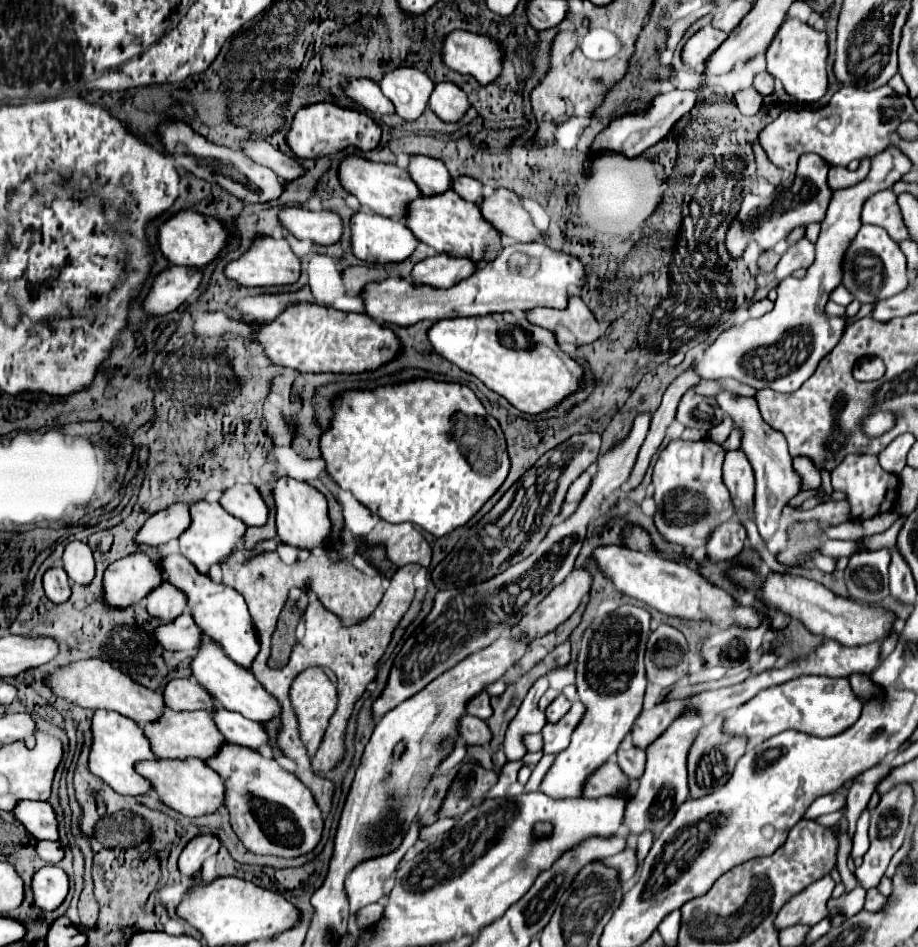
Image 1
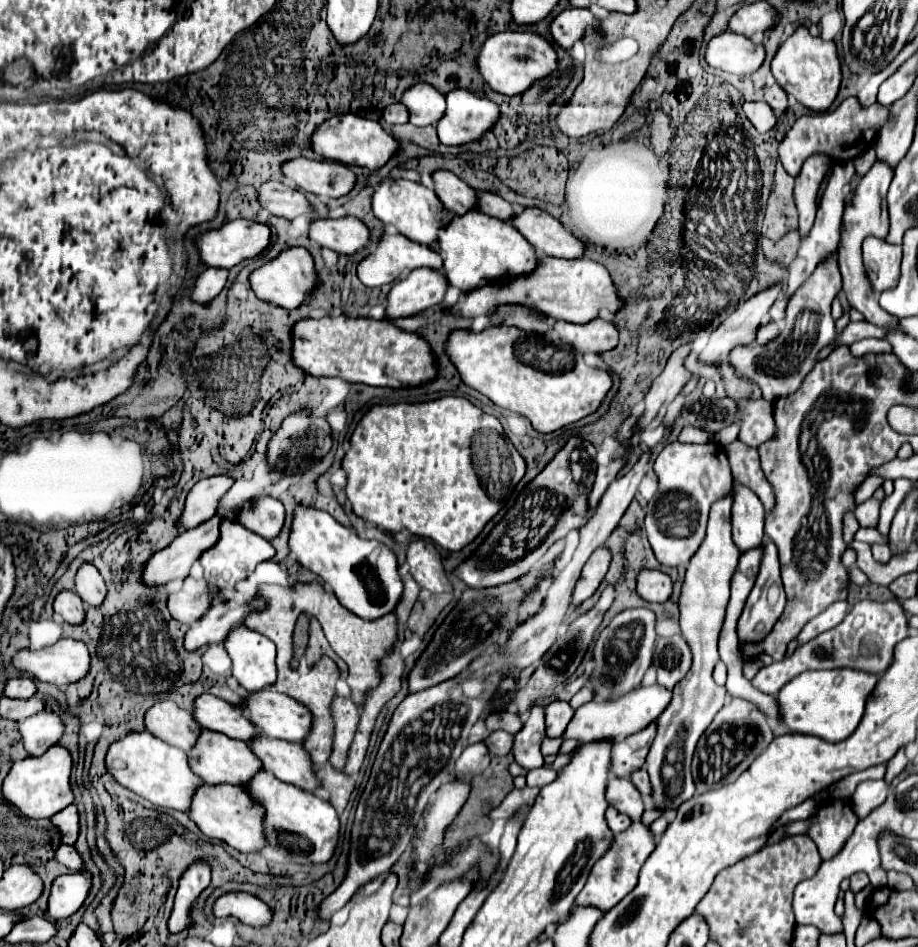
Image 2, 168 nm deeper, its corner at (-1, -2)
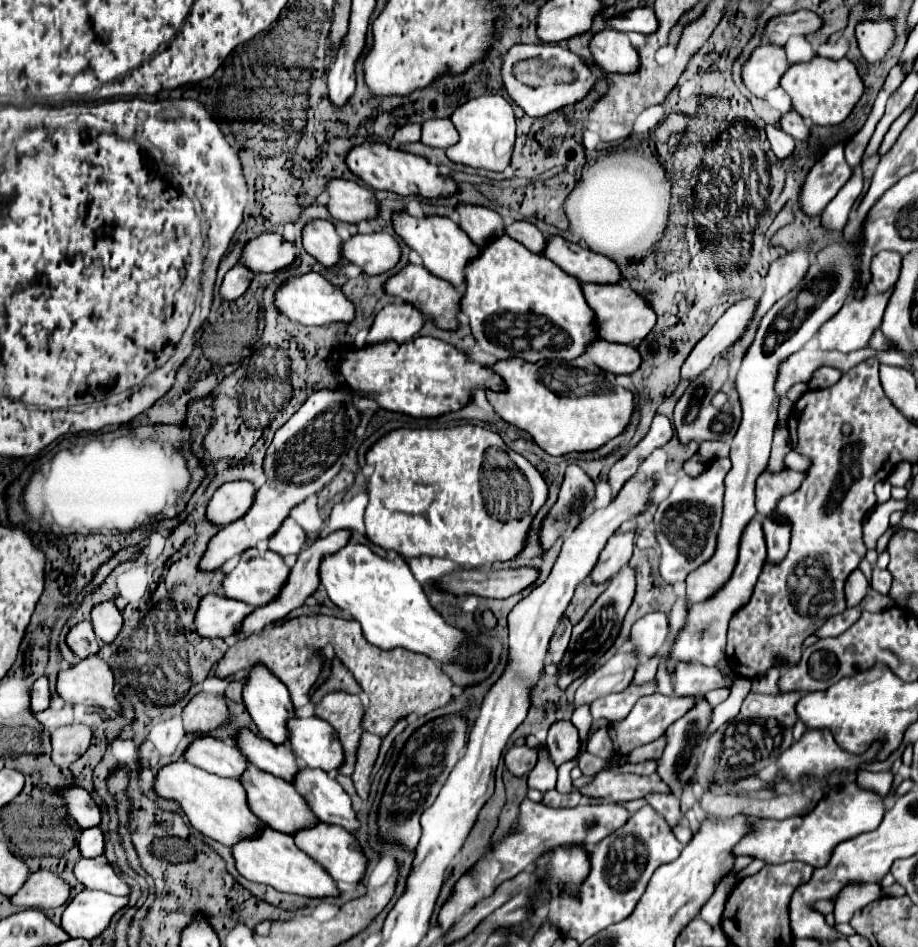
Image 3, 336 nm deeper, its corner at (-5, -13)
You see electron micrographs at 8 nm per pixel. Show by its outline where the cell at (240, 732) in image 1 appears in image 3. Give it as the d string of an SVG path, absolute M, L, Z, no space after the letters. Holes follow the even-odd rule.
M303 768L293 786L309 802L323 824L341 826L347 832L357 832L361 828L361 822L351 808L351 798L335 778L327 776L327 772L319 772L319 768Z

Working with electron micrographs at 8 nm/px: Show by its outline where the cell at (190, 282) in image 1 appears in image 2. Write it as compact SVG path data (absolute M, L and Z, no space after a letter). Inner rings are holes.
M215 267L205 269L197 277L195 285L191 287L191 301L193 303L209 303L215 295L219 295L225 281L227 281L227 269L215 269Z

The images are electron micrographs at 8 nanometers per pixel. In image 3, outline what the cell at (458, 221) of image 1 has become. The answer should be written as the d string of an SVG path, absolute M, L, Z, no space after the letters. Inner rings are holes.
M499 236L487 244L475 262L467 264L467 286L461 300L461 312L469 316L471 332L479 348L489 354L493 362L507 358L521 358L525 362L539 360L575 360L589 344L597 340L595 312L589 308L579 278L563 272L555 262L543 254L533 254L509 236Z

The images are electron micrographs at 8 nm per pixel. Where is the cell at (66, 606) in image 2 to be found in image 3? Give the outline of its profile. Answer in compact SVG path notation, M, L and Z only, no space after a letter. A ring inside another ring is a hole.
M79 622L77 626L73 626L71 632L67 634L67 644L79 658L95 656L101 650L101 646L95 638L95 632L91 628L91 622Z

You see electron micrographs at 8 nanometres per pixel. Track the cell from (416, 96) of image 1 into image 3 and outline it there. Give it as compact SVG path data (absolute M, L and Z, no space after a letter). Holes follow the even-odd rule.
M449 118L443 120L427 120L423 124L423 136L421 142L431 148L449 148L459 142L459 134Z

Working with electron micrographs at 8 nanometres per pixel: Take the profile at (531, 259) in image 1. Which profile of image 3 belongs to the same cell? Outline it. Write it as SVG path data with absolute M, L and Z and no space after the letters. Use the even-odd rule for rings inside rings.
M623 280L619 284L583 284L583 294L587 298L587 304L593 308L595 316L597 316L599 338L603 338L607 342L637 344L643 338L647 338L647 334L653 330L653 326L657 322L657 314L655 314L653 306L641 294L631 290L627 280Z

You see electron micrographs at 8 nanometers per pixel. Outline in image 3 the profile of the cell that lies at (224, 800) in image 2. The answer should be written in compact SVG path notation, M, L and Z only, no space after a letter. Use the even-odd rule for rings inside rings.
M273 828L263 832L259 840L245 840L243 844L235 844L231 850L237 862L239 874L251 882L259 882L259 884L275 888L277 892L297 894L305 898L327 898L327 896L341 894L341 890L337 888L337 882L329 876L329 872L319 862L315 862L303 850L299 850L291 836L283 836L281 832L275 832Z

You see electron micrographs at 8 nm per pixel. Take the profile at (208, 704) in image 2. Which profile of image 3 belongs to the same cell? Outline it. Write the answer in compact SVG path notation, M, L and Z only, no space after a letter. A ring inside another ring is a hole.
M243 728L237 734L237 744L247 752L247 758L251 764L255 764L259 770L269 772L277 778L283 778L285 782L295 782L295 776L299 772L297 758L287 746L275 746L269 740L263 740L261 736L255 736L251 730Z

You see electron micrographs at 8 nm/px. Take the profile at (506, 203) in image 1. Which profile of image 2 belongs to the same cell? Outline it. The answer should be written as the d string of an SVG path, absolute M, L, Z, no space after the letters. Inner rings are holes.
M525 207L521 213L513 215L509 223L533 245L539 255L575 259L583 253L583 243L577 241L563 225L537 207Z

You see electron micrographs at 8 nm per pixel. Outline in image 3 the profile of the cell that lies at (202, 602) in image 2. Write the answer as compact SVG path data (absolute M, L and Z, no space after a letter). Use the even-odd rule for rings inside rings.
M207 594L197 610L195 626L205 638L227 638L239 632L239 624L253 612L253 606L221 594Z

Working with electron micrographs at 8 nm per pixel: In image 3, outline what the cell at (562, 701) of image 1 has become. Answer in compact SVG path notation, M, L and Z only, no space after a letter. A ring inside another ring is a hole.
M569 720L553 724L549 728L547 746L549 746L549 756L551 756L555 766L561 766L563 762L569 762L579 752L577 728Z

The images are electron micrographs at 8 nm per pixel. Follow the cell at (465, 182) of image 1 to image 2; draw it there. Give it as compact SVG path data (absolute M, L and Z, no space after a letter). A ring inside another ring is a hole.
M479 191L477 193L477 209L481 213L487 213L491 217L499 217L503 221L507 221L513 215L511 203L493 191Z

